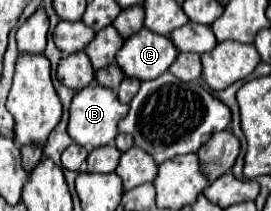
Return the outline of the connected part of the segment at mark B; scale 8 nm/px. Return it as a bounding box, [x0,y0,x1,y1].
[68,85,130,151]

